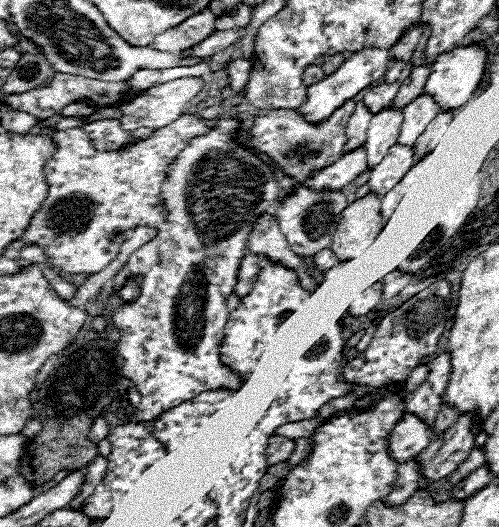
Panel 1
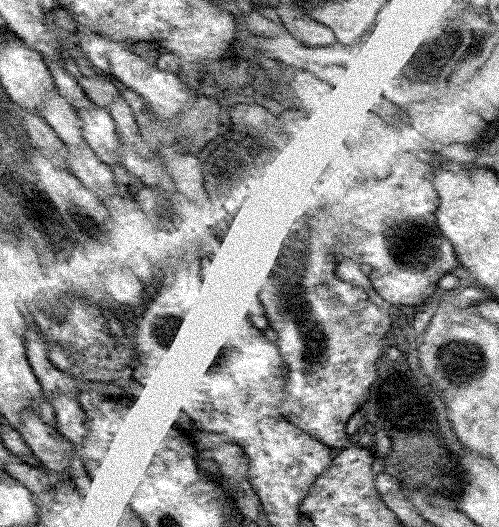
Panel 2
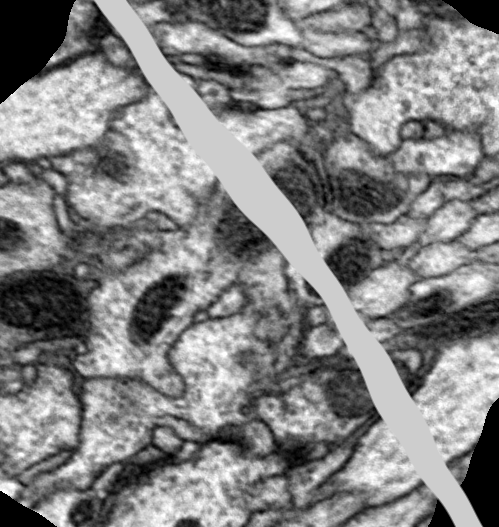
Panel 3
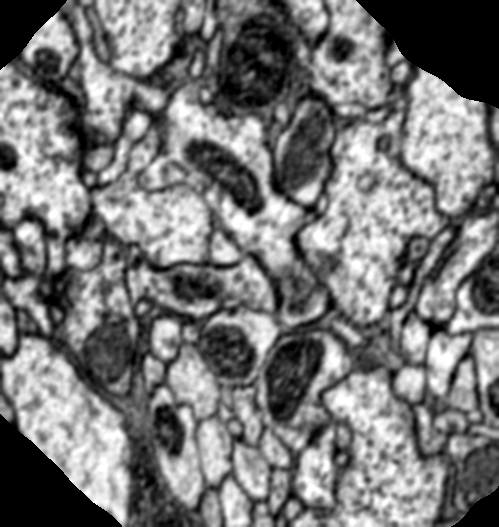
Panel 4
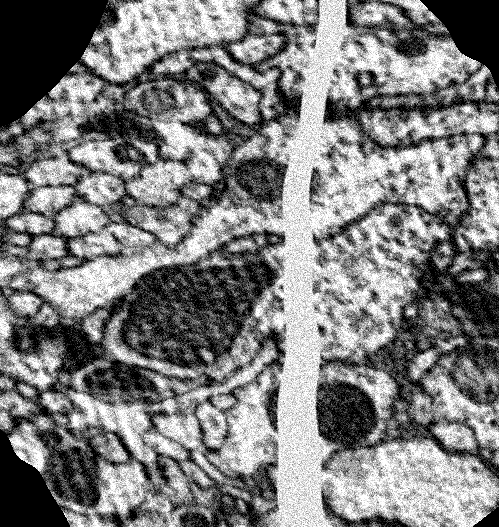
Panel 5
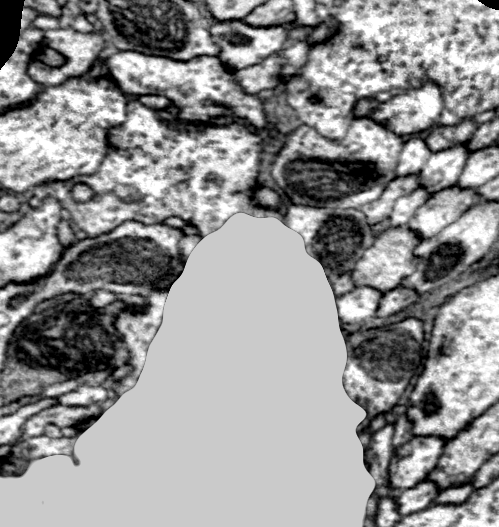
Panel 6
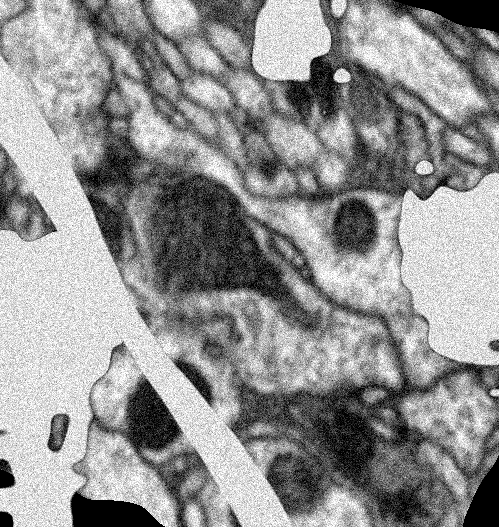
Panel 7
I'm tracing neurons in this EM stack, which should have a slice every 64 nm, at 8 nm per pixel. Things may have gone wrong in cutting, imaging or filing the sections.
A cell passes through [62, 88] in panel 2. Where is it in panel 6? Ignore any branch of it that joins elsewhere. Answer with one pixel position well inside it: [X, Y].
[489, 133]

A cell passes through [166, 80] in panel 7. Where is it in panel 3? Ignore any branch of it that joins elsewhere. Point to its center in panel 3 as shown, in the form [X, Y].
[462, 190]

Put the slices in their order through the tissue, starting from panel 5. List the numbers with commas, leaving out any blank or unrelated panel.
5, 7, 2, 1, 3, 4, 6

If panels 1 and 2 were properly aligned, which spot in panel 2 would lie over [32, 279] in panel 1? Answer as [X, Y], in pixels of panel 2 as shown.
[449, 307]

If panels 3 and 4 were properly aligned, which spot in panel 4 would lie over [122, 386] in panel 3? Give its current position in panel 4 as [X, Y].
[161, 127]

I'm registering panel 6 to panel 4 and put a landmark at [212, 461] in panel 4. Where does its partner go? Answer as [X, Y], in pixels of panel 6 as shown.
[444, 213]

